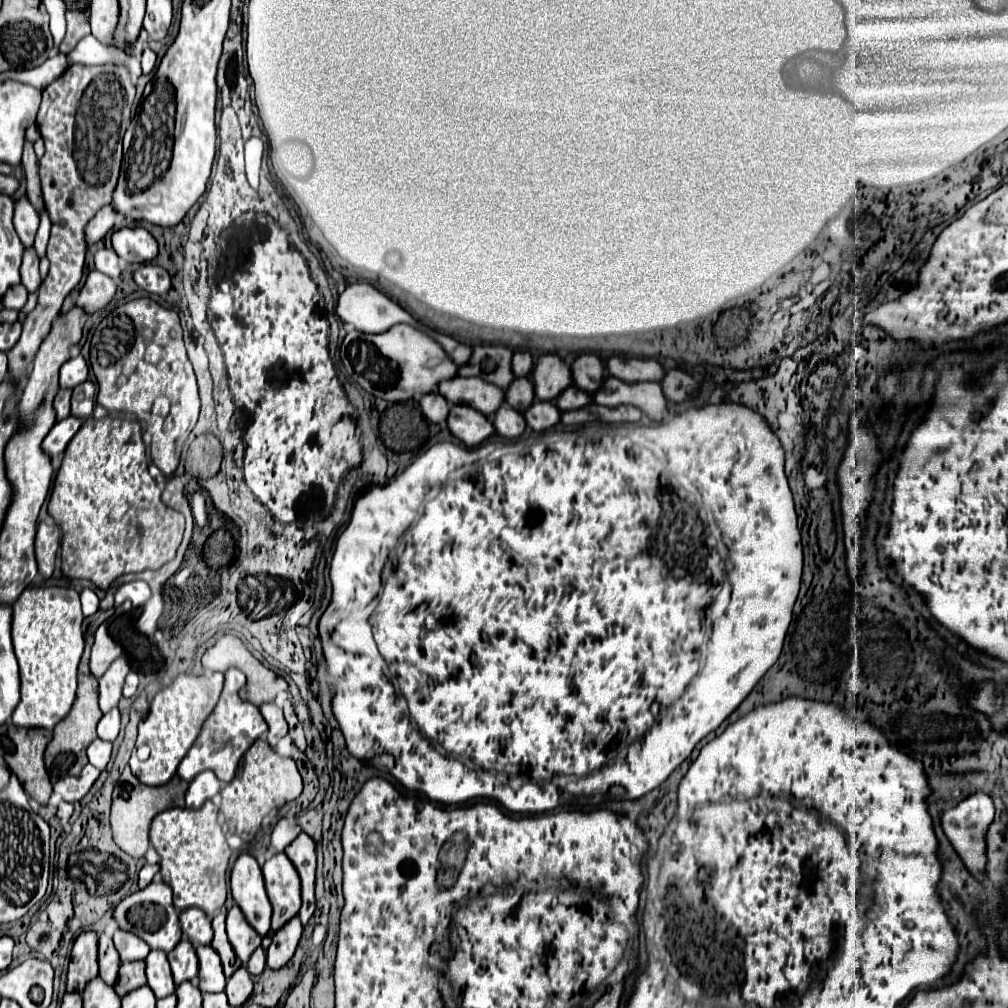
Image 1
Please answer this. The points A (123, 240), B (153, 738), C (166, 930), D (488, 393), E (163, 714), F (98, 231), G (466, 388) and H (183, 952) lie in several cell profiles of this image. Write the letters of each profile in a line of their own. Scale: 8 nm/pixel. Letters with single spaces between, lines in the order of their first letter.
A
B E
C
D G
F
H

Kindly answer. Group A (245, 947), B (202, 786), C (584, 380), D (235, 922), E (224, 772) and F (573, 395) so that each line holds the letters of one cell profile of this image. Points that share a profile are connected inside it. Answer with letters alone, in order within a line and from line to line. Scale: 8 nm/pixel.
A D
B
C
E
F

